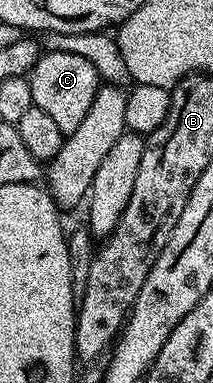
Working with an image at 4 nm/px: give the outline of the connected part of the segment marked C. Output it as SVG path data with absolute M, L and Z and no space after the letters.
M51 48L49 52L40 53L33 69L29 71L29 81L33 92L33 105L41 108L61 128L63 135L77 132L81 120L93 102L93 96L99 91L101 79L97 68L85 60L85 56L77 56L73 52L61 52Z

